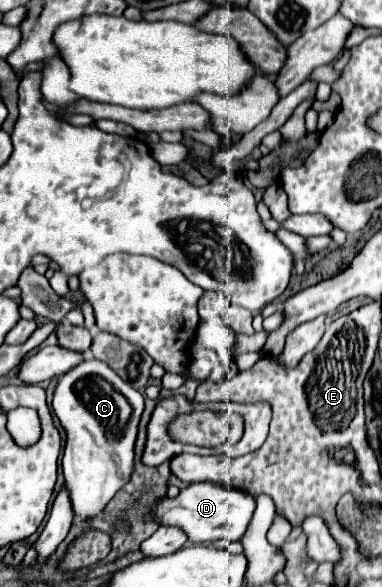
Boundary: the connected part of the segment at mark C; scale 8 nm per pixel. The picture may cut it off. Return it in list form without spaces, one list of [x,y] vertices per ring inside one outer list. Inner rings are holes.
[[[84,359],[58,379],[52,409],[66,429],[62,471],[74,517],[92,519],[130,481],[134,471],[134,445],[144,411],[144,397],[124,383],[106,363]]]

